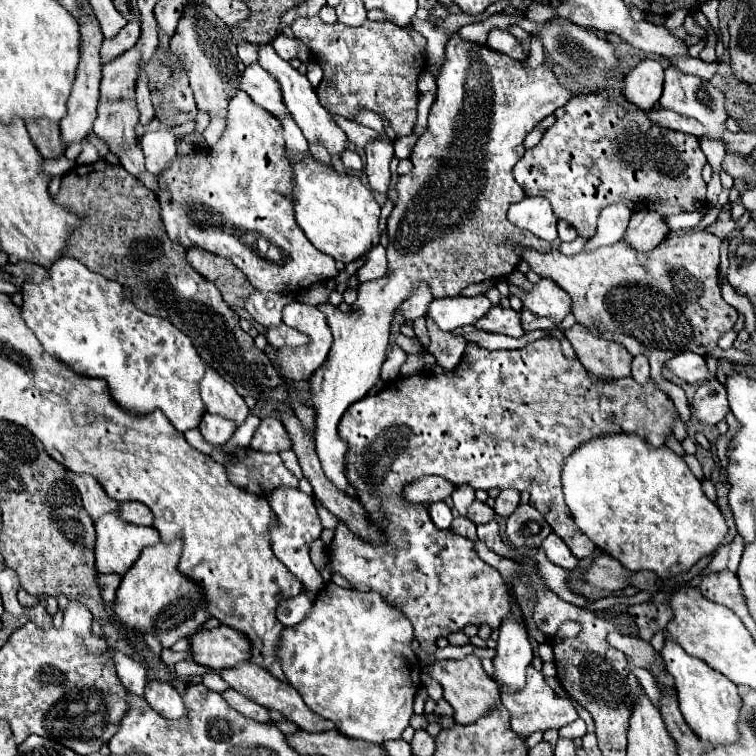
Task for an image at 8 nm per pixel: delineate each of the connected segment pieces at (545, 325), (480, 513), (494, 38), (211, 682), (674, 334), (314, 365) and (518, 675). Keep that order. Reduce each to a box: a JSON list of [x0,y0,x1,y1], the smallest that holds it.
[[520,309,560,331],[466,501,494,525],[486,29,526,59],[202,671,230,693],[516,229,736,427],[276,303,332,381],[492,619,534,689]]

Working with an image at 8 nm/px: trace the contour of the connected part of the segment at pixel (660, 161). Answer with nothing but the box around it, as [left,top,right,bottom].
[514,93,706,237]

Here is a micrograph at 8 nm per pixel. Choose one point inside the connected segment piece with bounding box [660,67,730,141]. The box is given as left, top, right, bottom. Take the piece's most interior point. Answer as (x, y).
(684, 94)

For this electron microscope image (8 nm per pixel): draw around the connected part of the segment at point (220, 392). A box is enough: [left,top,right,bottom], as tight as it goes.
[200,367,250,425]

